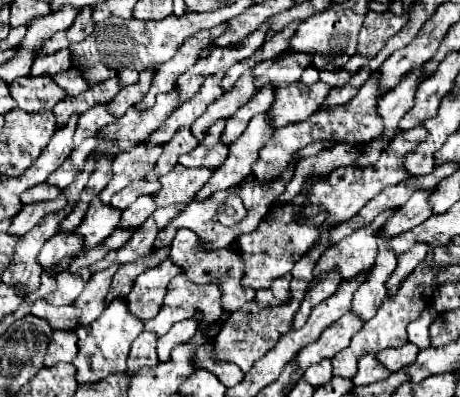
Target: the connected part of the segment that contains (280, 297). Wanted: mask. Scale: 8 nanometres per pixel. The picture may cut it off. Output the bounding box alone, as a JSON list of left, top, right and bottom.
[257,273,291,307]

